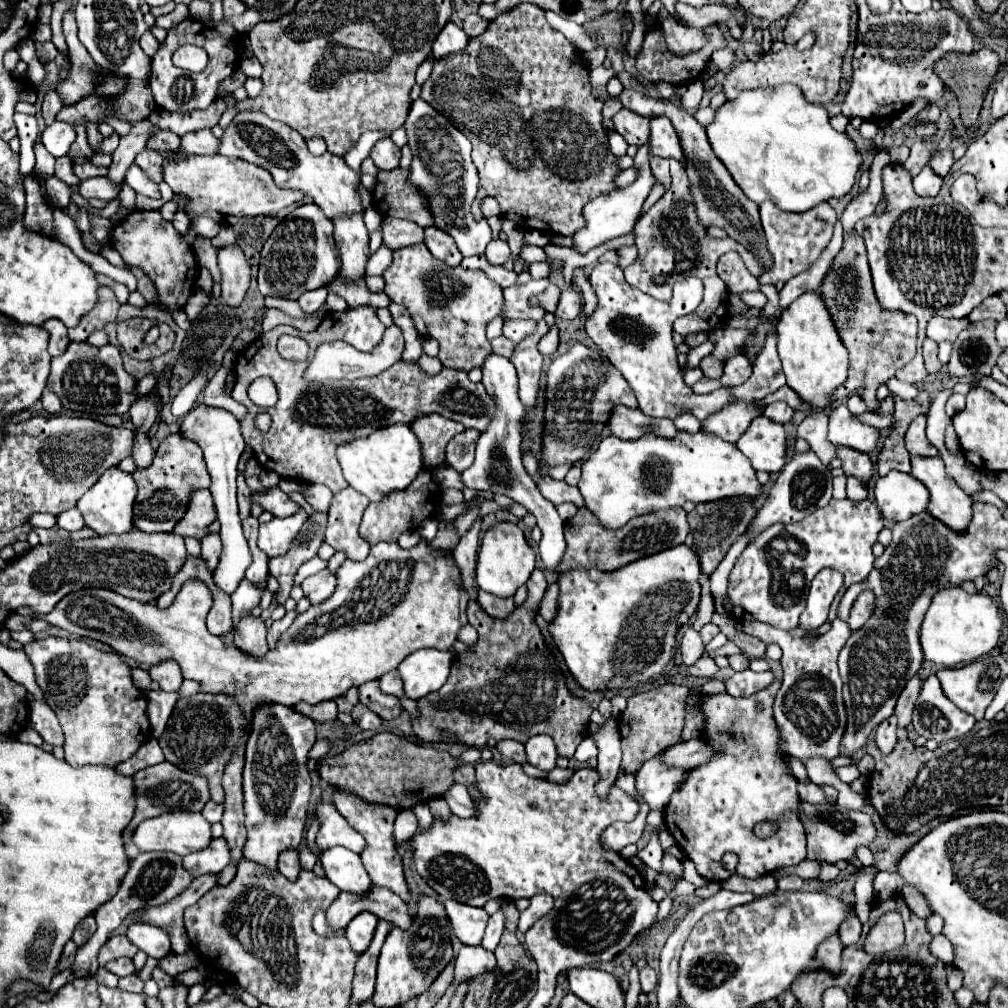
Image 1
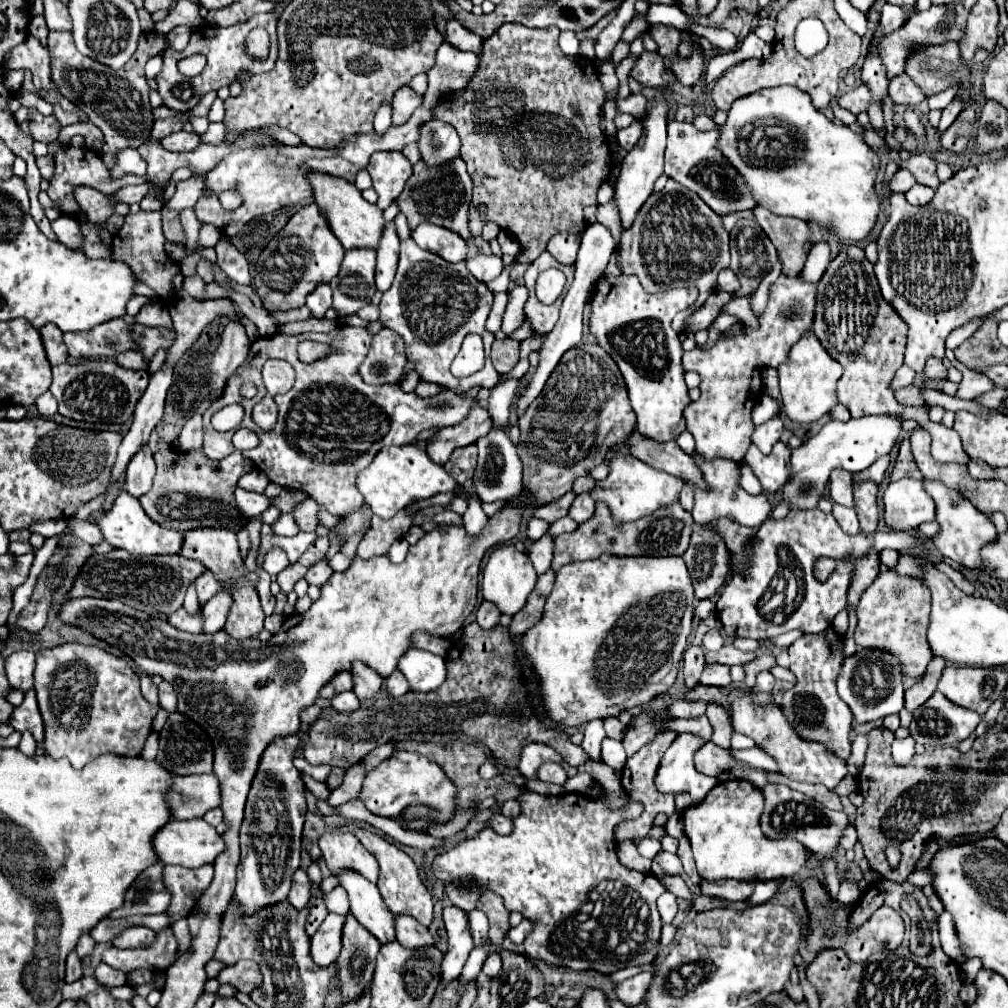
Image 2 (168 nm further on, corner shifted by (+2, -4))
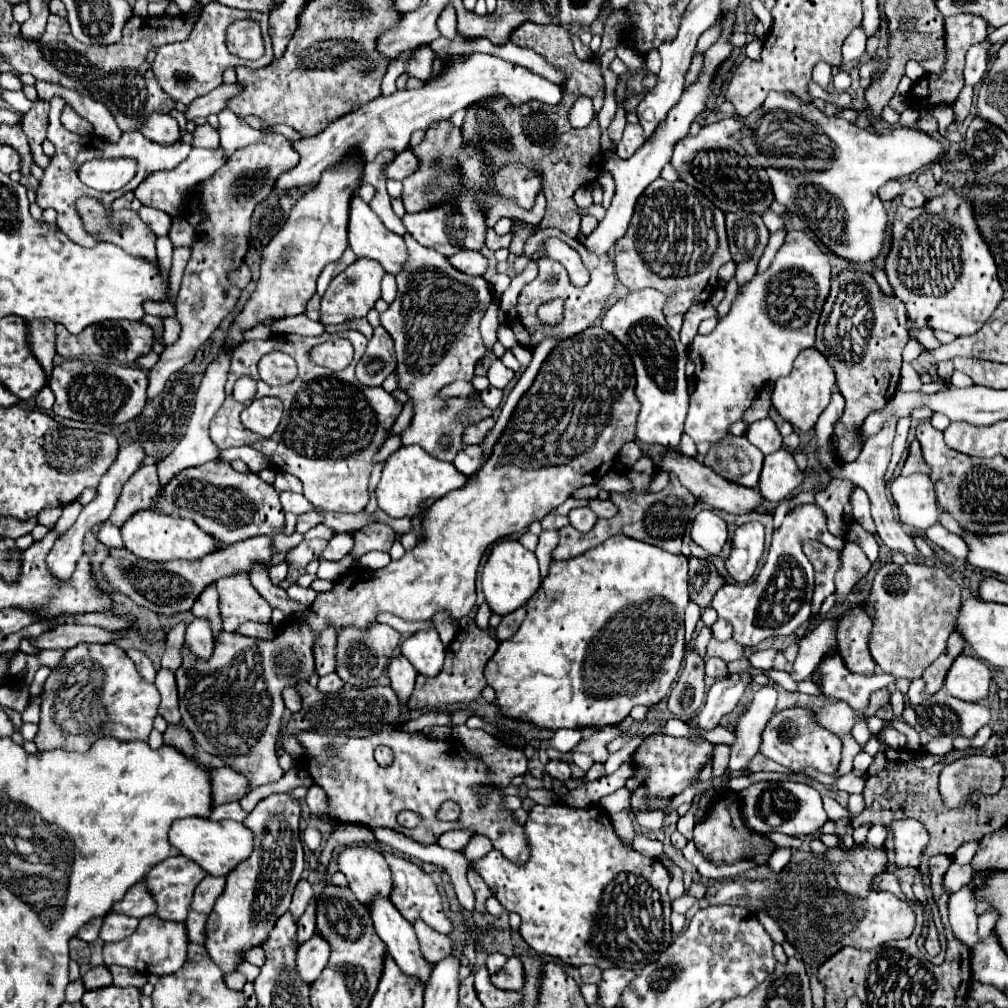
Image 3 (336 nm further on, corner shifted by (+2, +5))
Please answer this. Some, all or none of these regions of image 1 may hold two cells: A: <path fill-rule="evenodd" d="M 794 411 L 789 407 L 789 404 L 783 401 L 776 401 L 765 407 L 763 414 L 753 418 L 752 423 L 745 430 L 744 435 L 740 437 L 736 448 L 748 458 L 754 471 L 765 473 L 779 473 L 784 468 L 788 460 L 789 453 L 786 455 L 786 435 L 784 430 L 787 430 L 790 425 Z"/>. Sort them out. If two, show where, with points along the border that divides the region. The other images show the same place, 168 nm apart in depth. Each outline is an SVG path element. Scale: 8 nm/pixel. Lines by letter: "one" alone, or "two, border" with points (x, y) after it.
A: two, border (763, 413), (768, 418), (785, 426)

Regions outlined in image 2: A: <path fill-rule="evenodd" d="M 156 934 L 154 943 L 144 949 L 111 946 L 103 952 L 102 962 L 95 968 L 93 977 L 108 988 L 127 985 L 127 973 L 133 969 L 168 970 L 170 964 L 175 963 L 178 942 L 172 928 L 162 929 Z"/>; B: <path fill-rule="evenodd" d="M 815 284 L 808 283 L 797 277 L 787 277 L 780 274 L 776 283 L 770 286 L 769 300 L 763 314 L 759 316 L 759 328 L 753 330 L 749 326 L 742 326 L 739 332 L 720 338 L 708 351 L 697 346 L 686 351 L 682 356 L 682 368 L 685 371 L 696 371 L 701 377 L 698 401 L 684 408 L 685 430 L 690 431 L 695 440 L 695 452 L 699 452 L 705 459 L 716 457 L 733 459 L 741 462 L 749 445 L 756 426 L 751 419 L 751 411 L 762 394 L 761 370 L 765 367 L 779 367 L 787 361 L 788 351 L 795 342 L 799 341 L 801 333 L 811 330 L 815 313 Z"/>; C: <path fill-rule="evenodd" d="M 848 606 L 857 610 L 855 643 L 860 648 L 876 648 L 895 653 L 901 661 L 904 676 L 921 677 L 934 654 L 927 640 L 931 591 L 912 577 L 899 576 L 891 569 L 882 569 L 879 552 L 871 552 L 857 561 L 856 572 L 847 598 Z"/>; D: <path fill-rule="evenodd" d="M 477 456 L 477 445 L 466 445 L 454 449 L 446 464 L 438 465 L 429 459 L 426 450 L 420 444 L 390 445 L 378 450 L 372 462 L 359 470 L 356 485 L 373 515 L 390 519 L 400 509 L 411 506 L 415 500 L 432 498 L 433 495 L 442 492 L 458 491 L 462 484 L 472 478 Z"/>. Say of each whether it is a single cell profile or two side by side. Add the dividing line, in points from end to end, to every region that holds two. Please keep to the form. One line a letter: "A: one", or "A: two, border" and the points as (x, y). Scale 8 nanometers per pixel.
A: two, border (102, 962), (106, 962), (126, 974)
B: one
C: two, border (882, 569), (858, 598), (856, 608)
D: two, border (443, 465), (443, 468), (458, 488)

